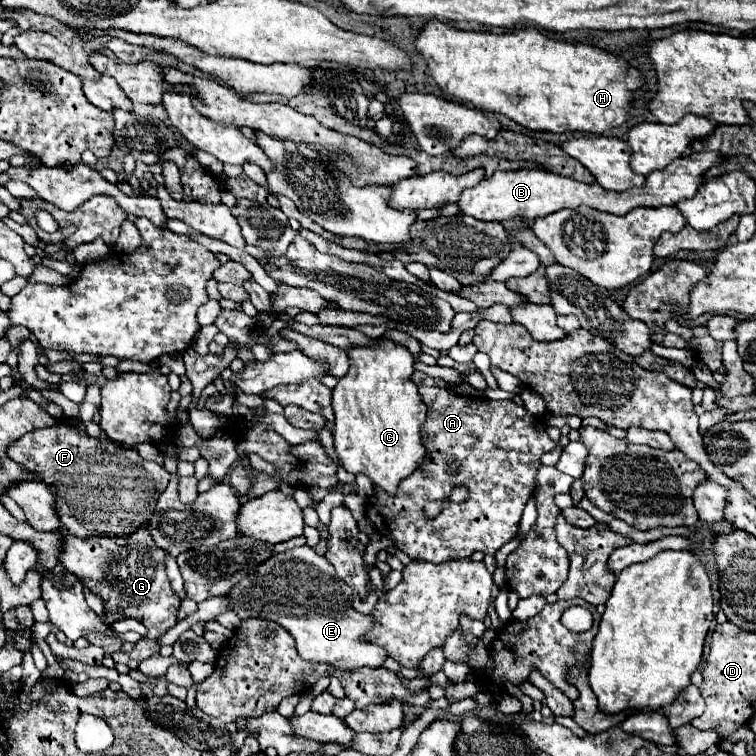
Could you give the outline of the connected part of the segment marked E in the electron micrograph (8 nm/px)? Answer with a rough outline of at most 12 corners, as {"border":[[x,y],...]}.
{"border":[[310,546],[274,554],[226,598],[288,630],[302,660],[382,666],[372,616]]}

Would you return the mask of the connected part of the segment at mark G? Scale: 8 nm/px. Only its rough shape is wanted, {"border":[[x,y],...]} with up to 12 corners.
{"border":[[148,530],[78,538],[60,564],[104,602],[110,626],[134,618],[146,636],[114,652],[128,668],[160,652],[178,596]]}

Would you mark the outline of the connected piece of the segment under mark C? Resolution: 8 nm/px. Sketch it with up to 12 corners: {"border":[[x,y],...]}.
{"border":[[346,350],[332,390],[348,472],[396,494],[424,458],[414,356]]}

